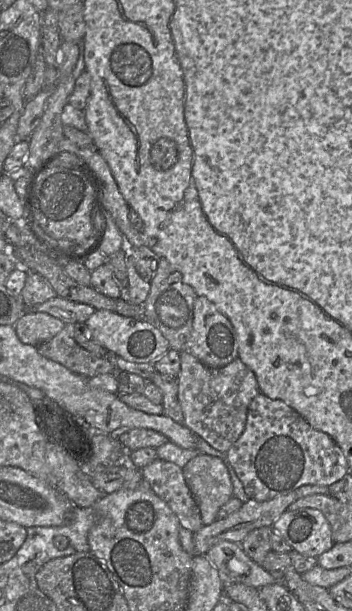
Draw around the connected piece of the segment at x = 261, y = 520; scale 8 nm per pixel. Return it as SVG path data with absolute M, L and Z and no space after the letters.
M304 485L286 495L277 496L271 500L262 502L250 498L247 502L243 503L238 511L226 516L225 518L217 519L209 525L204 525L200 530L195 532L193 534L194 553L195 555L206 555L208 550L220 541L241 543L243 539L254 529L260 527L271 528L274 522L284 512L288 511L289 505L296 500L315 494L328 495L328 487Z

